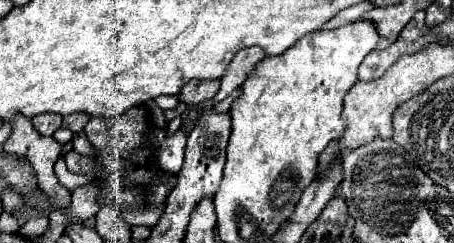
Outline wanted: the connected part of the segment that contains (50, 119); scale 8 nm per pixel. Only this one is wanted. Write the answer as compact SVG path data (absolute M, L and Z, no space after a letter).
M38 114L32 118L32 124L42 136L52 136L62 126L62 118L58 114Z

